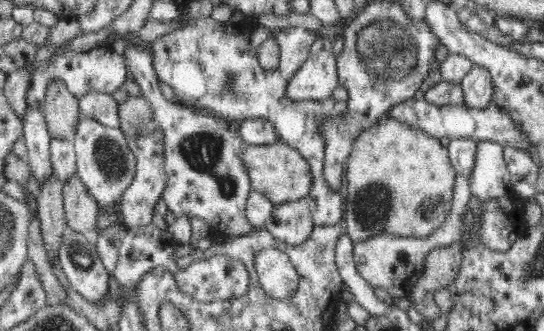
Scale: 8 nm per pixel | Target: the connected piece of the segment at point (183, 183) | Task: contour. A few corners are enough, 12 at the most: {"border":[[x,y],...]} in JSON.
{"border":[[150,53],[130,78],[164,131],[168,210],[219,237],[255,231],[245,147],[229,122],[171,103]]}

